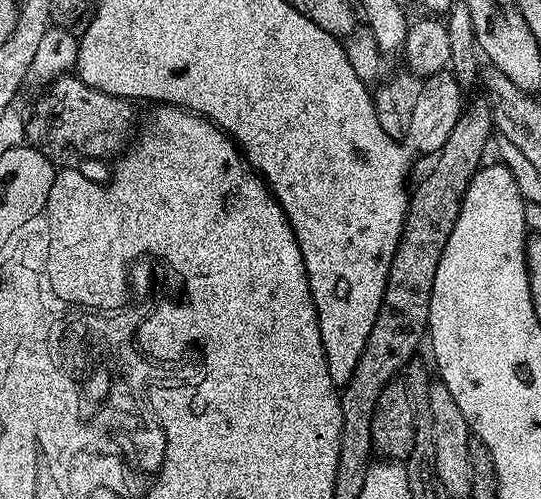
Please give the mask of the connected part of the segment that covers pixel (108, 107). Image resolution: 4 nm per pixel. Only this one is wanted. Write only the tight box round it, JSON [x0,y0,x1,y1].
[26,76,133,160]

